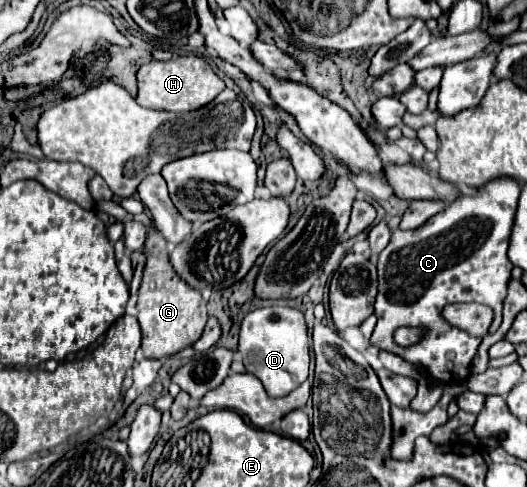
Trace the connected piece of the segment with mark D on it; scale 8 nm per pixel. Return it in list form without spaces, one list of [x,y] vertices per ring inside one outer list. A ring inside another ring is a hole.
[[[270,306],[258,308],[242,320],[240,328],[240,346],[242,362],[246,372],[260,378],[270,396],[286,396],[298,388],[308,378],[310,366],[310,348],[304,314],[288,306]]]

